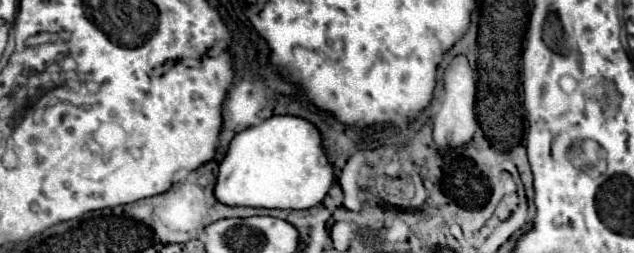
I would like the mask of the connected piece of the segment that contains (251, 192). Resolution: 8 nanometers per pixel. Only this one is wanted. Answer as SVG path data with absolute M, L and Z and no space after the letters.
M276 115L266 121L262 121L256 127L248 127L240 131L228 145L228 151L218 167L216 175L216 185L214 185L214 195L220 203L230 205L230 207L262 207L262 209L310 209L318 205L332 181L334 173L330 163L322 163L320 157L324 155L322 141L318 129L300 119L300 117L290 117L290 115Z

